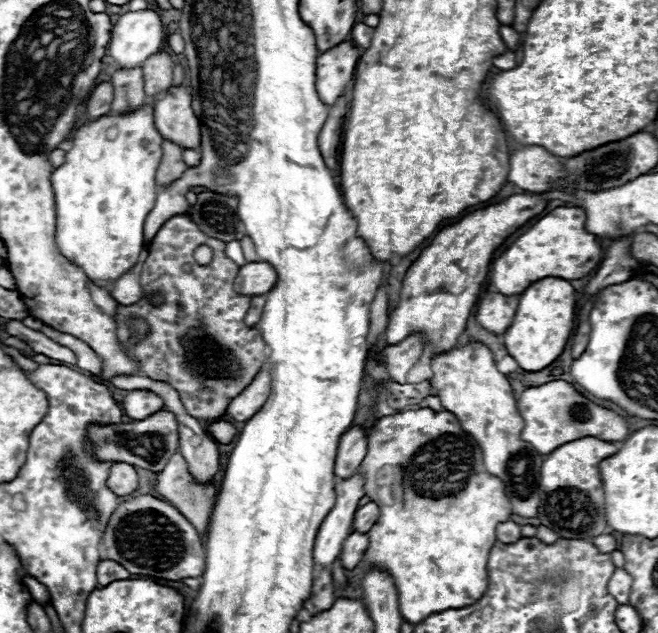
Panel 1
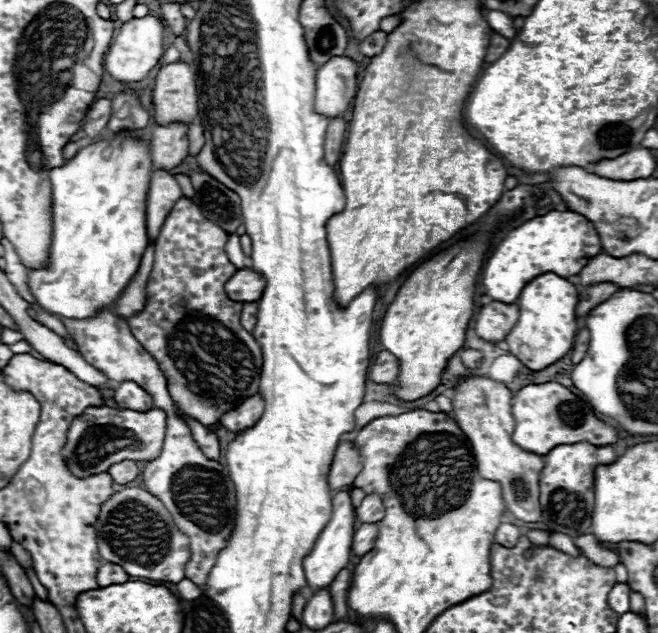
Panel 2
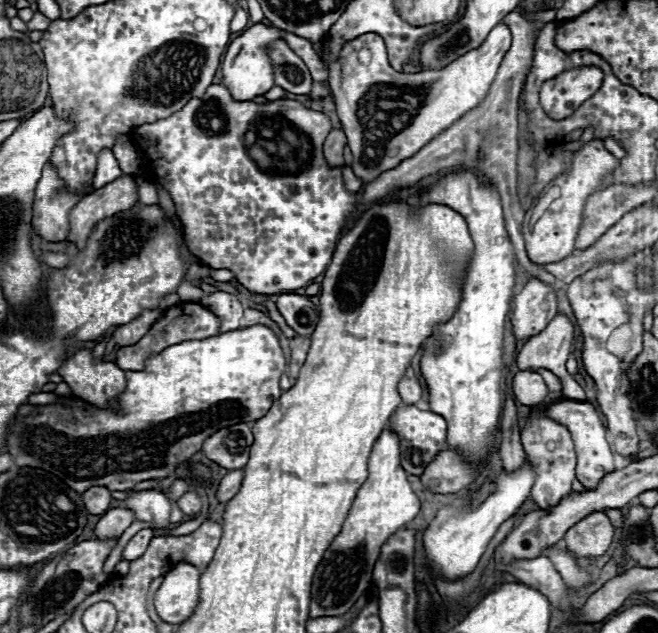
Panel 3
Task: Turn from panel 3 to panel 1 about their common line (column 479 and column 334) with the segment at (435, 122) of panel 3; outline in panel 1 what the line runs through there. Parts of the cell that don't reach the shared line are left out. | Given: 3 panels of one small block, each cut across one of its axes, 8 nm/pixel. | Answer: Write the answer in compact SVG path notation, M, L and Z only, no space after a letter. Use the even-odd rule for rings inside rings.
M342 42L316 60L316 90L324 104L332 106L346 92L354 78L354 68L358 64L360 50L350 42Z

